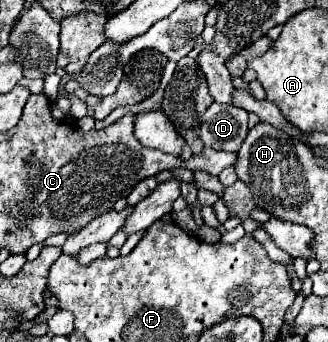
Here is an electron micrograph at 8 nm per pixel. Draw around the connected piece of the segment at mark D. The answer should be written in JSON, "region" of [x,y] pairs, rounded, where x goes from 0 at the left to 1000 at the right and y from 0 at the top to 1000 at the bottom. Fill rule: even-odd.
{"region":[[[649,301],[619,330],[607,371],[619,424],[668,442],[729,442],[753,395],[753,336],[735,313]]]}

